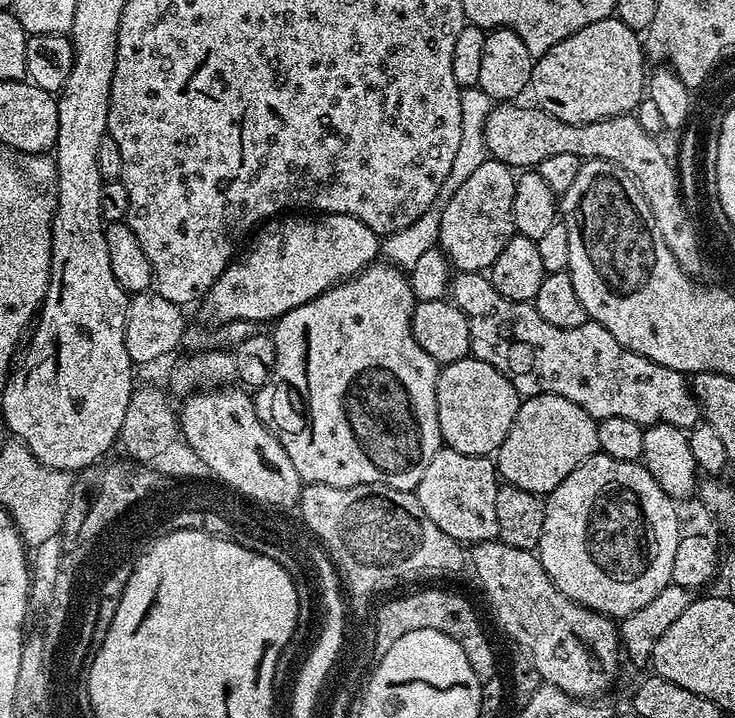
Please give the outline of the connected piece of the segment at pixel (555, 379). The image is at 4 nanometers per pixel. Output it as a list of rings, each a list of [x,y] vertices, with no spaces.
[[[456,272],[450,280],[450,300],[468,319],[471,355],[482,362],[490,362],[490,366],[507,376],[521,397],[546,394],[561,396],[586,410],[586,414],[590,414],[597,422],[617,416],[630,418],[630,422],[645,426],[669,424],[685,430],[691,430],[701,423],[700,404],[685,373],[658,366],[650,362],[650,358],[642,358],[642,354],[626,350],[626,346],[622,346],[618,338],[614,338],[614,334],[610,334],[610,330],[600,324],[589,322],[573,328],[550,326],[550,322],[538,314],[535,303],[502,298],[502,294],[494,290],[491,279],[484,272]]]

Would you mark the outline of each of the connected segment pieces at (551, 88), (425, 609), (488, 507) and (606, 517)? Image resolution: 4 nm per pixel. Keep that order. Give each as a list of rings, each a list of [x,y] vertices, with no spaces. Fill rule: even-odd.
[[[610,15],[602,22],[590,22],[590,26],[582,26],[582,30],[558,42],[558,46],[546,50],[546,54],[535,57],[530,92],[536,95],[535,103],[539,107],[554,114],[554,118],[562,118],[562,122],[589,124],[611,116],[626,116],[635,113],[640,99],[645,99],[646,96],[644,60],[646,61],[646,48],[641,37],[630,30],[626,22]]]
[[[424,588],[421,592],[408,592],[405,596],[386,601],[376,612],[375,650],[383,654],[395,640],[402,638],[402,634],[410,634],[410,630],[438,630],[438,634],[458,638],[458,646],[462,648],[480,648],[490,639],[489,633],[484,632],[480,625],[480,616],[472,609],[471,602],[444,588]]]
[[[441,447],[434,458],[430,458],[430,466],[426,466],[426,474],[422,474],[414,491],[430,522],[450,538],[459,540],[461,545],[471,546],[499,537],[498,510],[494,510],[498,473],[492,456],[458,454],[458,450]]]
[[[597,454],[586,458],[570,475],[558,485],[553,492],[547,493],[546,503],[544,505],[544,521],[542,522],[542,534],[540,535],[540,546],[538,555],[546,574],[566,594],[566,598],[580,605],[581,608],[588,609],[589,612],[598,612],[602,616],[609,618],[623,618],[634,614],[634,610],[642,610],[658,590],[662,590],[668,584],[672,583],[672,571],[674,570],[674,554],[678,550],[678,542],[682,535],[680,529],[680,516],[676,513],[678,508],[677,501],[671,496],[667,496],[654,482],[654,478],[644,468],[640,462],[618,462],[618,458],[610,458],[603,454]]]

